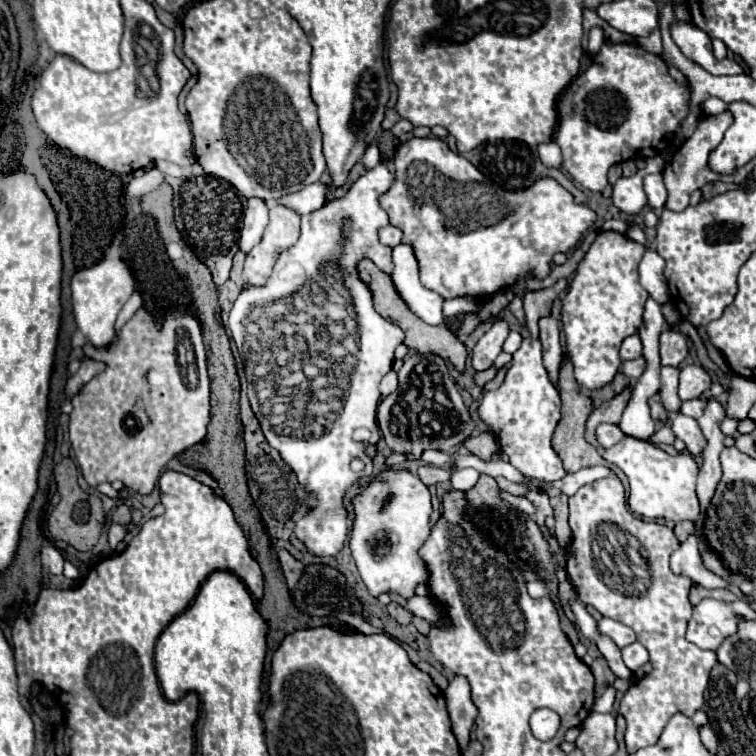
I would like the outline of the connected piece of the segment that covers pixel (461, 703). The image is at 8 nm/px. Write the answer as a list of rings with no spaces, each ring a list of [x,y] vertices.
[[[456,676],[450,686],[444,692],[446,696],[446,706],[448,706],[448,714],[452,720],[452,730],[454,736],[460,744],[460,748],[464,750],[468,746],[470,740],[470,726],[474,724],[476,718],[476,706],[472,704],[470,698],[470,684],[464,676]]]

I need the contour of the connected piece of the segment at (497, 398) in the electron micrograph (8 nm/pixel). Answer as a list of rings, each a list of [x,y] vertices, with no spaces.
[[[530,336],[522,340],[522,346],[512,354],[512,362],[502,386],[484,394],[478,406],[478,416],[496,434],[500,450],[508,454],[508,462],[528,480],[532,480],[532,484],[524,486],[538,488],[548,496],[562,494],[562,490],[550,486],[550,482],[566,476],[560,458],[550,444],[554,428],[560,420],[560,396],[550,384],[548,372],[542,364],[540,340]]]

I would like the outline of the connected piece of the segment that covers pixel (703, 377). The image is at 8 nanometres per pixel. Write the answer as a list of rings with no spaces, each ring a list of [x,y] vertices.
[[[690,364],[690,366],[682,368],[682,372],[680,372],[680,388],[678,388],[678,396],[682,400],[698,398],[708,388],[710,388],[710,374],[702,366]]]

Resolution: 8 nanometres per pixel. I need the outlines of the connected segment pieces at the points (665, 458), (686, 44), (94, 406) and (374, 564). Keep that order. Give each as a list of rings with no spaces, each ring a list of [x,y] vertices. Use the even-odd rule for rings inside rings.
[[[624,436],[614,448],[604,450],[602,458],[618,466],[628,478],[628,506],[634,514],[642,518],[664,518],[672,522],[690,520],[696,522],[700,514],[700,504],[696,496],[696,476],[698,464],[688,452],[670,456],[664,450],[656,448],[648,440],[638,440]]]
[[[674,22],[670,26],[672,40],[682,54],[700,64],[710,74],[742,74],[742,66],[736,60],[716,60],[712,54],[712,40],[692,22]]]
[[[140,308],[120,330],[118,340],[106,348],[94,348],[90,344],[84,346],[84,352],[90,358],[102,358],[102,362],[108,364],[108,368],[94,376],[88,384],[82,386],[82,390],[72,398],[72,414],[70,414],[70,444],[76,456],[76,462],[84,474],[84,480],[90,486],[96,486],[100,482],[114,482],[120,480],[126,488],[138,492],[138,494],[150,494],[156,488],[156,482],[160,474],[166,470],[166,464],[188,450],[190,446],[198,444],[206,436],[206,426],[210,422],[210,380],[206,372],[206,350],[202,342],[200,324],[194,316],[186,312],[166,312],[162,316],[156,316],[148,312],[146,308]],[[180,334],[186,334],[192,342],[194,354],[196,354],[196,368],[198,368],[198,384],[190,384],[188,378],[182,376],[178,354],[176,354],[176,342],[180,340]],[[134,416],[140,424],[140,428],[130,434],[124,430],[124,418]]]
[[[384,470],[374,484],[370,484],[360,496],[354,498],[356,520],[350,538],[350,550],[370,596],[378,598],[384,592],[396,592],[408,600],[414,596],[414,588],[420,582],[428,582],[430,572],[418,550],[428,540],[432,530],[430,498],[430,490],[418,480],[416,474],[406,470]],[[386,494],[392,494],[392,500],[388,504],[384,502]],[[384,538],[392,542],[390,552],[382,558],[376,558],[376,546]]]

